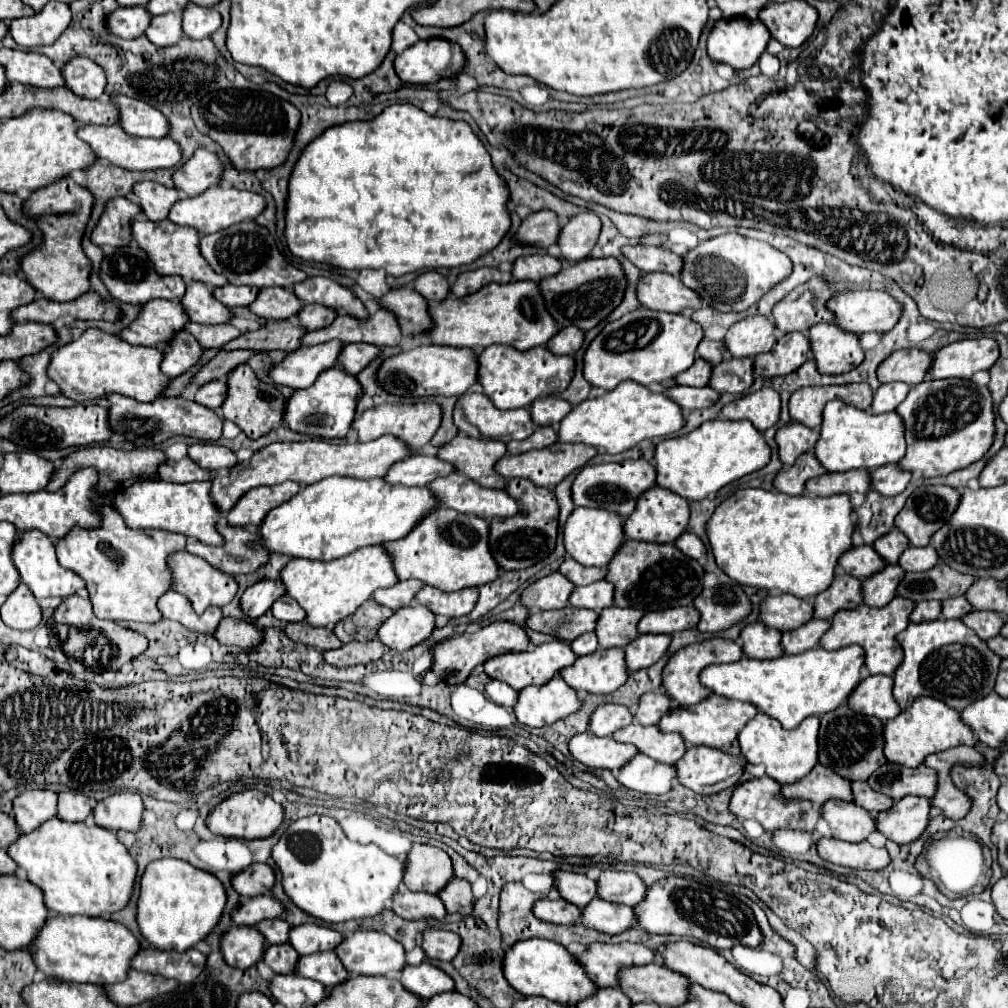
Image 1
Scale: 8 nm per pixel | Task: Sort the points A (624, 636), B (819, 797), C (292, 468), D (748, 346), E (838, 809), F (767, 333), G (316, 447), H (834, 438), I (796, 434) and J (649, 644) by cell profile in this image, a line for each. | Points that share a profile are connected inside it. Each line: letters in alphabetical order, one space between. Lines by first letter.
A
B
C G
D F
E
H
I
J

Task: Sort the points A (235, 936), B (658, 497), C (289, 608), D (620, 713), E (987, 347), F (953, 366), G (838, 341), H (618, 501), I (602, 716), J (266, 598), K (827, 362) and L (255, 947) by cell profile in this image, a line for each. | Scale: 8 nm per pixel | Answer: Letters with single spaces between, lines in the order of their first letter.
A L
B
C
D I
E F
G K
H
J

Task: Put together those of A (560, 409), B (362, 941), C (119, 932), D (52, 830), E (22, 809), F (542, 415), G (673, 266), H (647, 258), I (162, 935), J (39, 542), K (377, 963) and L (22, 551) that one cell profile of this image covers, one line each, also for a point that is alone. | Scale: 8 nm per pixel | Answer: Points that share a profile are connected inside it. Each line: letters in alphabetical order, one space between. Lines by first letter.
A F
B K
C
D
E
G H
I
J L

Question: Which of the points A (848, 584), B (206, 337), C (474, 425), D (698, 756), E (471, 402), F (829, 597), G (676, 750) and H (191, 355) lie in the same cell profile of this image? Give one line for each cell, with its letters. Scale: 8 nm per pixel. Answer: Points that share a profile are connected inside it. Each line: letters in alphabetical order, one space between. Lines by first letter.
A F
B
C E
D
G
H

